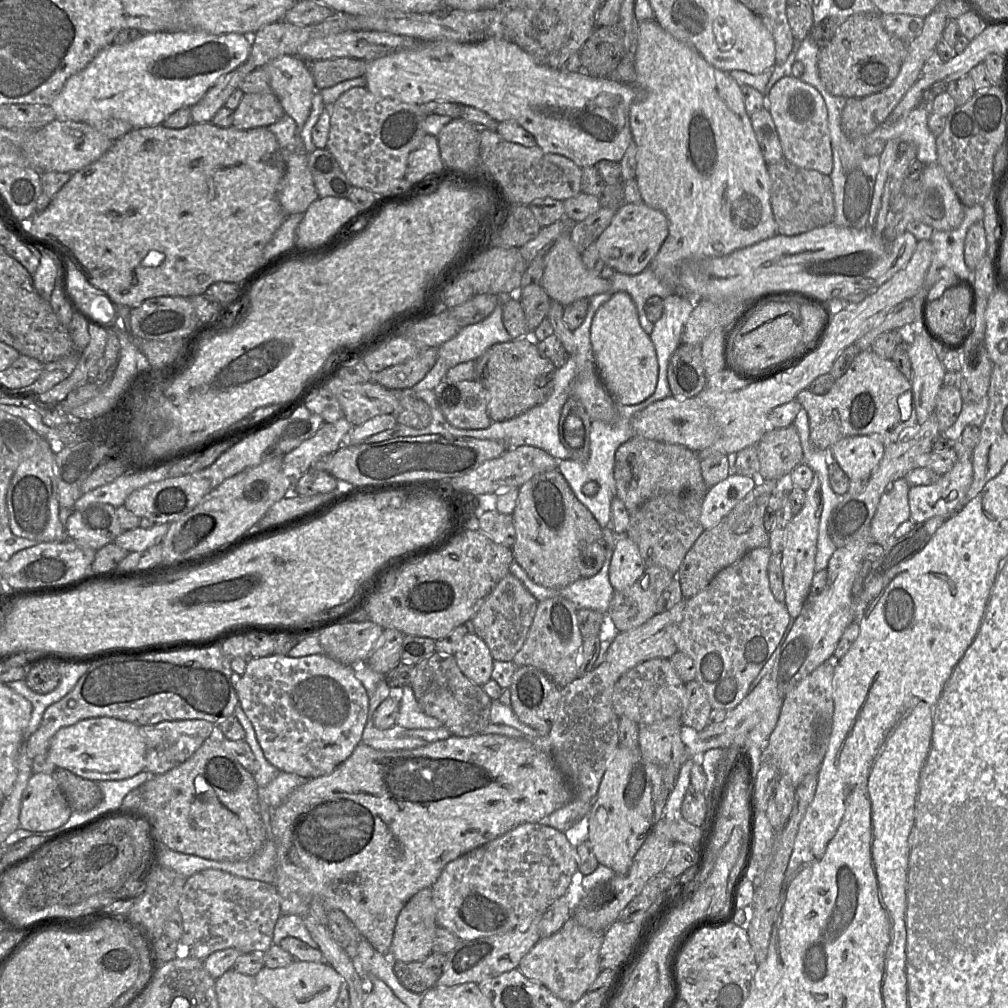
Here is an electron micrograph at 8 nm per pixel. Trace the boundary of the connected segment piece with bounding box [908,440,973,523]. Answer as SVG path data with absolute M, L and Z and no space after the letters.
M961 440L953 442L954 447L952 448L956 450L958 455L958 460L954 467L932 484L912 486L909 489L910 519L915 523L923 523L933 517L949 519L966 505L964 504L964 499L973 480L973 449L964 445Z

